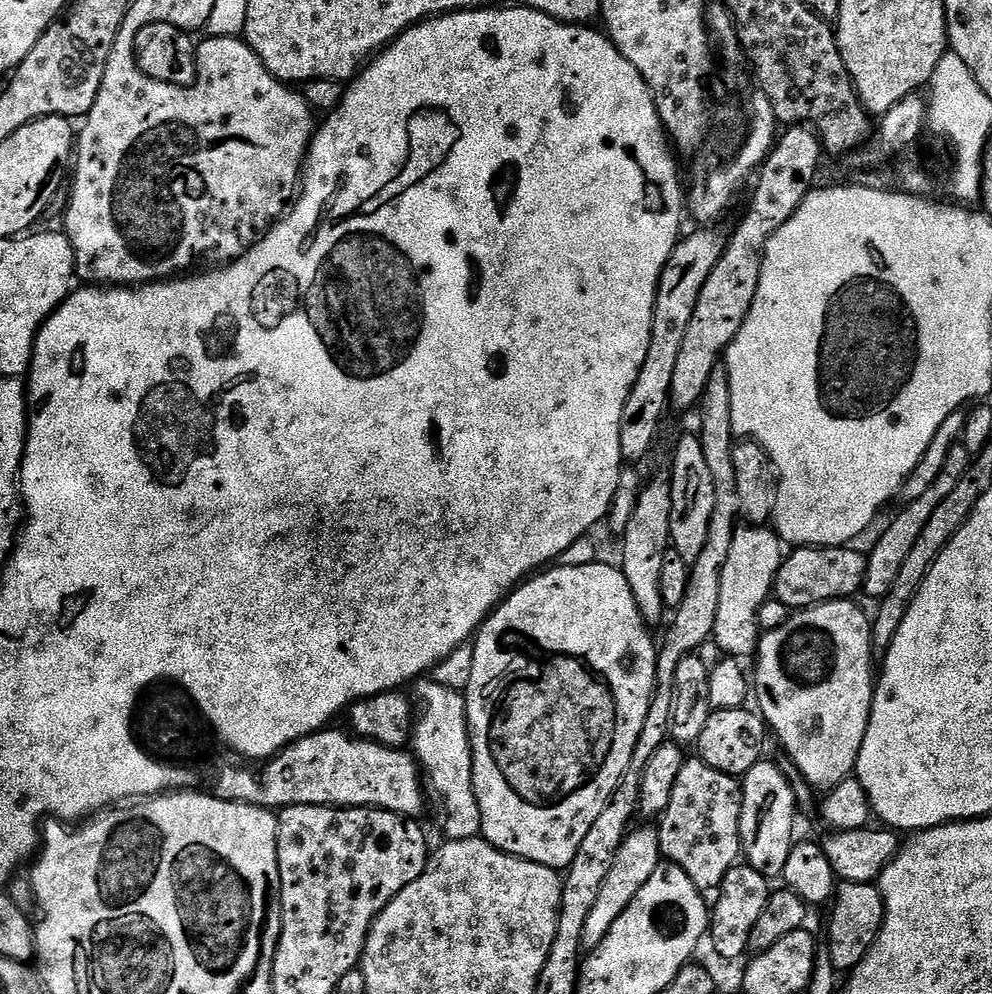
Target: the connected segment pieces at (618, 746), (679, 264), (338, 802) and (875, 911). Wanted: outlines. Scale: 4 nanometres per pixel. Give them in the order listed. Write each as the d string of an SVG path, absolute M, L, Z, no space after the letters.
M597 562L586 566L552 566L523 581L508 593L500 607L480 625L472 648L472 669L468 672L468 733L472 739L472 777L474 794L478 798L478 810L482 810L480 836L489 840L498 850L542 866L567 870L582 846L590 826L598 822L598 814L606 810L610 798L618 790L632 761L634 746L642 734L646 714L656 694L657 641L652 641L649 625L644 623L634 602L630 582L626 582L619 567Z
M700 226L683 237L676 249L670 254L658 282L658 294L654 306L654 322L650 334L650 350L646 350L646 362L638 374L638 382L626 398L626 410L622 410L622 454L625 461L640 462L652 448L656 435L660 432L660 423L664 420L664 411L669 411L674 382L674 365L678 362L678 353L686 339L686 330L694 318L694 306L698 306L698 294L706 286L714 266L722 258L728 245L728 236L719 232L716 226Z
M321 730L310 736L303 736L281 752L277 752L272 759L263 761L259 767L236 762L240 764L226 769L224 774L217 778L215 795L221 800L229 800L235 804L256 804L259 808L273 810L289 808L295 804L331 804L338 808L385 808L387 812L396 812L400 816L420 818L424 812L426 788L422 783L422 769L411 751L388 748L385 744L373 740L353 738L347 731L332 731Z
M840 882L836 885L831 908L826 947L837 973L848 974L863 962L872 949L872 943L878 938L880 927L884 924L884 899L875 883Z

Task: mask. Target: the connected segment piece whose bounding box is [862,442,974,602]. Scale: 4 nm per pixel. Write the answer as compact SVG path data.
M957 442L950 450L950 454L946 454L946 466L942 466L942 474L938 474L938 482L934 482L934 486L930 486L930 490L926 490L922 498L901 507L901 512L889 522L888 529L877 538L872 552L867 553L868 569L862 589L863 595L873 596L873 601L879 602L890 594L890 586L894 586L894 581L898 579L898 570L902 570L902 562L906 562L910 549L914 547L914 542L918 542L926 522L930 522L930 514L934 514L942 498L946 498L946 494L950 494L950 490L954 490L954 486L962 482L962 474L966 474L973 459L973 453L966 451L963 443Z

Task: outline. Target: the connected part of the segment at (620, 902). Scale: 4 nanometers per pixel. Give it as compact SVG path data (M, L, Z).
M654 826L638 829L635 827L629 831L615 856L614 866L611 867L610 873L606 874L606 882L602 882L602 890L594 902L594 907L590 910L589 917L586 918L586 927L582 930L582 949L597 948L602 938L610 934L610 926L614 926L614 922L622 918L626 906L634 902L634 894L638 894L638 890L646 886L646 881L654 874L654 870L660 863L662 863L662 855L659 829Z

